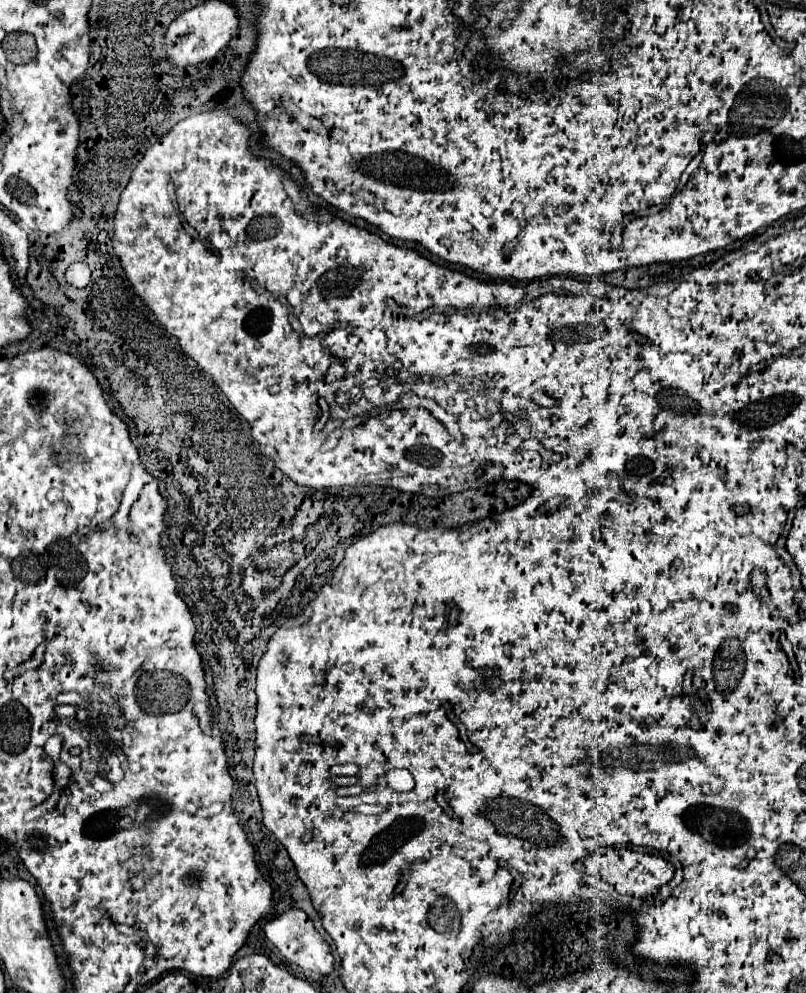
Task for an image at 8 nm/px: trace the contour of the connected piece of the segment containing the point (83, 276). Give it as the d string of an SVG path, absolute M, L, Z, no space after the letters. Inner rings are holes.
M81 262L79 266L69 268L65 278L67 278L67 282L71 282L77 288L85 288L91 282L91 268L85 262Z

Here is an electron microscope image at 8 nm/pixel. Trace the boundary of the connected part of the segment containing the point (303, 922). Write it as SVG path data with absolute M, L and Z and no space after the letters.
M289 910L281 916L277 916L275 920L269 920L265 924L265 936L279 948L279 952L293 964L305 968L305 970L313 970L319 974L329 974L335 966L335 960L329 952L329 944L323 940L323 936L313 928L311 918L303 912L303 910Z

